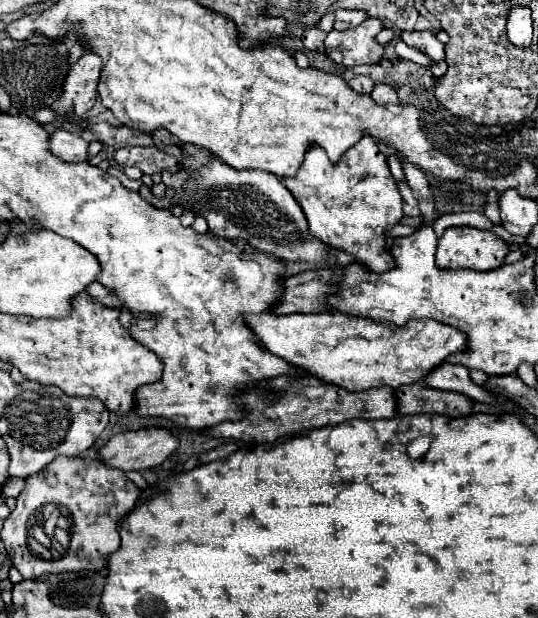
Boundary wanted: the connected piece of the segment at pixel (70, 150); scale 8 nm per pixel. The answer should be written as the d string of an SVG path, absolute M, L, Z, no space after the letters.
M57 127L49 133L49 151L63 161L71 161L71 163L85 161L87 159L87 145L89 143L83 137L71 135L61 127Z

